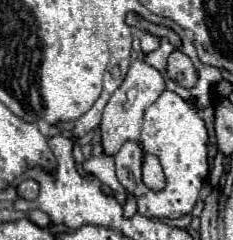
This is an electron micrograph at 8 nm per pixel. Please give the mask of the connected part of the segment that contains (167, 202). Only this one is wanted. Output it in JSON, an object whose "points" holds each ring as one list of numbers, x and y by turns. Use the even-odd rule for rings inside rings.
{"points":[[163,91,153,105,145,111,145,121,143,121,143,133,139,141,127,141,117,157,115,157,115,167,117,167,117,179,125,187,127,193,131,193,137,199,139,213,145,217,155,217,155,219,177,219,183,215,189,215,199,191,203,187,203,179,207,177,207,129,201,119,201,115,177,93,173,91],[151,153,157,155,161,161,161,167,167,177,167,185,163,191,155,193,147,189,141,181,141,169,143,169,143,157]]}

